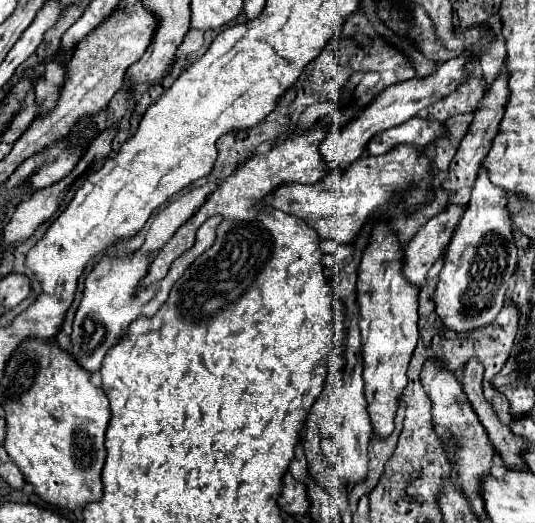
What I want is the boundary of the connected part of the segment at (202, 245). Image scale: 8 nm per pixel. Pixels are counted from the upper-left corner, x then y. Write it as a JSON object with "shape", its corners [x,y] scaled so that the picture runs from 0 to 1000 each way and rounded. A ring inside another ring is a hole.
{"shape":[[[394,413],[391,421],[383,421],[368,440],[364,470],[320,505],[320,516],[305,535],[290,539],[286,547],[279,547],[264,558],[256,558],[256,547],[279,512],[279,493],[264,493],[264,489],[207,493],[207,489],[200,489],[178,505],[174,520],[159,535],[159,558],[155,558],[155,574],[151,574],[140,612],[136,612],[136,639],[133,639],[133,665],[129,665],[129,677],[155,707],[163,707],[166,715],[185,711],[200,669],[211,665],[215,654],[222,654],[237,639],[241,620],[260,600],[286,604],[301,589],[301,581],[312,574],[323,543],[342,528],[342,520],[361,505],[361,497],[398,467],[402,436],[409,424],[413,424],[409,413]]]}

